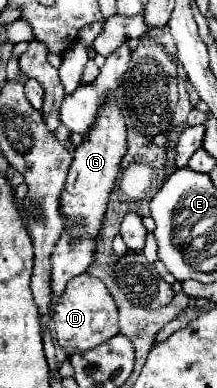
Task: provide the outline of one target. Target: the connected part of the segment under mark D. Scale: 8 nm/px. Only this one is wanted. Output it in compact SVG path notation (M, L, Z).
M82 273L76 279L68 281L68 287L60 297L60 303L54 307L52 321L58 345L64 349L66 355L70 355L76 349L94 349L100 343L114 337L118 333L118 307L114 297L108 293L106 285L98 277Z

